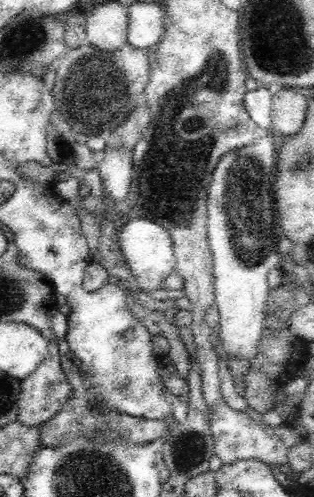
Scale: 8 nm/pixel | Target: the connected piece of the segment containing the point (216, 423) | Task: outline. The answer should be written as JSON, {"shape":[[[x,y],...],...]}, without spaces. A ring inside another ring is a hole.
{"shape":[[[224,399],[209,408],[210,430],[215,442],[215,454],[223,464],[232,464],[236,460],[256,459],[266,464],[283,466],[287,462],[289,448],[274,433],[274,427],[258,423],[248,417],[246,411],[232,409]]]}

